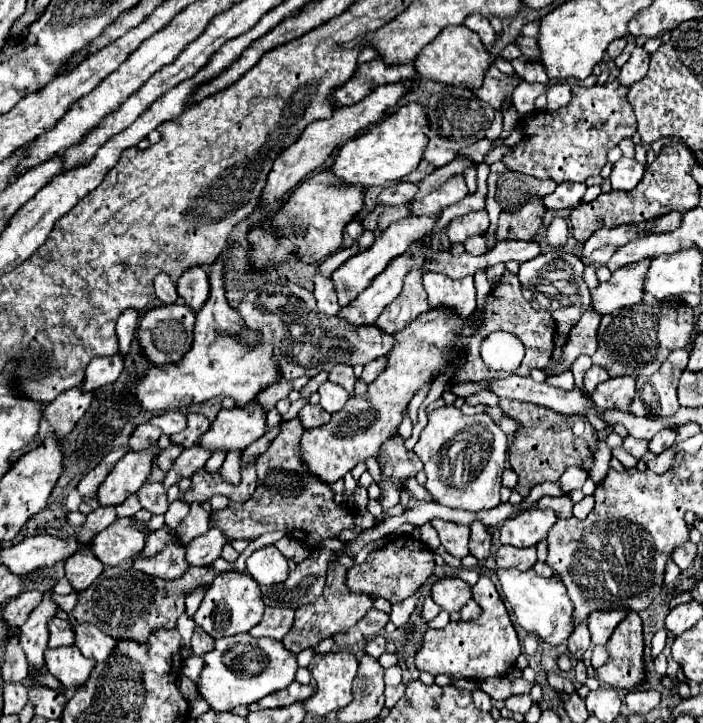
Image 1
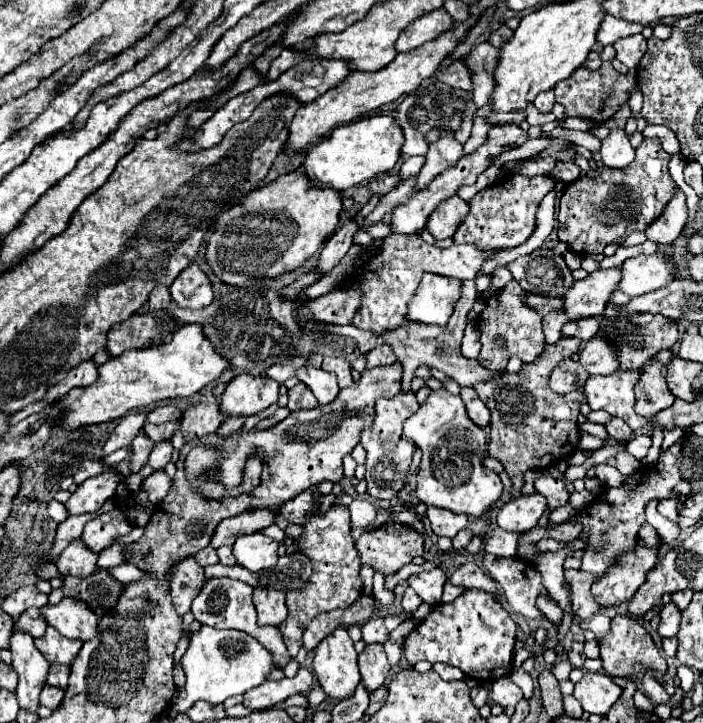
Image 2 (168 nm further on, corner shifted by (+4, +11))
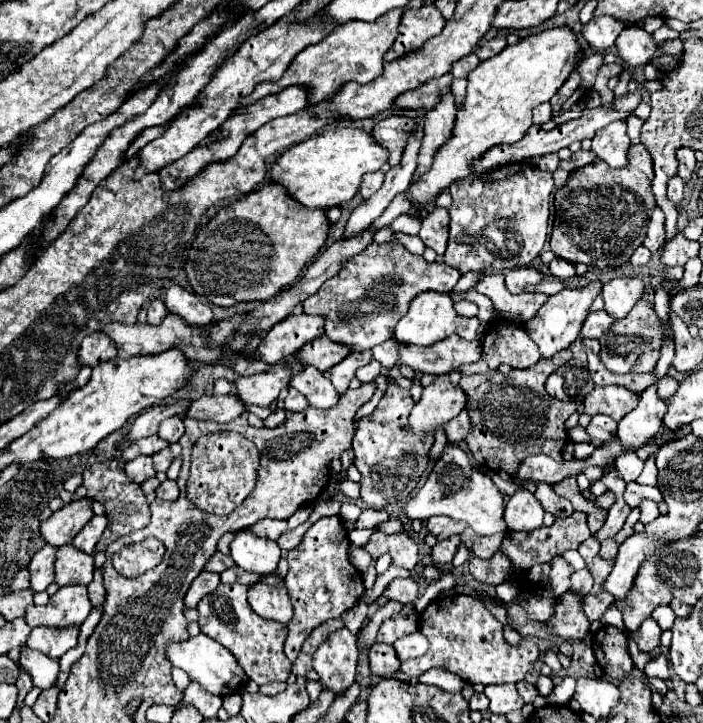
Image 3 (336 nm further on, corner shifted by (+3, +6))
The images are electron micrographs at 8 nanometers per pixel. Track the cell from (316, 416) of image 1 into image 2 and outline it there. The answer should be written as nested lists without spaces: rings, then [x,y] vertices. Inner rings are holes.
[[[297,383],[295,387],[289,389],[289,403],[287,403],[287,407],[289,407],[291,411],[313,409],[313,407],[317,407],[317,405],[319,405],[319,401],[313,397],[313,393],[311,393],[311,389],[309,389],[307,385]]]

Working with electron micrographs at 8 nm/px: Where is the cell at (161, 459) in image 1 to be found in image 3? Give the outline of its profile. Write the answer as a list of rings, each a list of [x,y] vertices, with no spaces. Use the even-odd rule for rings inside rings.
[[[164,448],[162,452],[154,454],[154,456],[152,456],[152,460],[154,460],[154,468],[156,468],[158,472],[166,472],[166,470],[170,468],[170,464],[172,464],[174,456],[172,456],[170,448]]]

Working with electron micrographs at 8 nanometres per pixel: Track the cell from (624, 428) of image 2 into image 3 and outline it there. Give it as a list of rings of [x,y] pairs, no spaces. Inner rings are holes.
[[[594,416],[594,418],[590,420],[590,424],[586,426],[586,432],[588,432],[590,438],[608,442],[608,440],[614,438],[616,422],[614,422],[612,418],[606,418],[606,416]]]

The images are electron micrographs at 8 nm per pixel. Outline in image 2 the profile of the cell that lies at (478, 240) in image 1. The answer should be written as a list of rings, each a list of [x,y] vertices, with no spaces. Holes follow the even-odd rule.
[[[519,173],[505,175],[499,183],[493,183],[479,191],[471,201],[469,217],[459,225],[453,235],[455,243],[473,243],[479,249],[511,249],[529,239],[535,229],[535,211],[541,199],[555,187],[551,177],[523,177]]]

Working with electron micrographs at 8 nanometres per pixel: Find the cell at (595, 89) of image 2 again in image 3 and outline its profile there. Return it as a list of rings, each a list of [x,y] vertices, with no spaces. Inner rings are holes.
[[[594,52],[592,56],[586,56],[586,58],[582,60],[582,64],[578,66],[578,72],[580,72],[580,76],[582,76],[582,86],[584,86],[584,84],[588,84],[588,86],[594,84],[596,72],[598,72],[598,68],[602,66],[602,58],[604,58],[602,52]]]

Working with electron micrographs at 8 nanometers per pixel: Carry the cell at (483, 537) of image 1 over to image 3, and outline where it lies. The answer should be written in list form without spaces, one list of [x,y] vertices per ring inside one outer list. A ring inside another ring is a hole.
[[[450,536],[450,538],[442,540],[442,542],[438,542],[438,544],[432,548],[432,552],[430,552],[432,562],[434,562],[436,566],[446,566],[446,564],[450,564],[452,558],[454,558],[454,554],[456,554],[458,544],[460,544],[460,536]]]

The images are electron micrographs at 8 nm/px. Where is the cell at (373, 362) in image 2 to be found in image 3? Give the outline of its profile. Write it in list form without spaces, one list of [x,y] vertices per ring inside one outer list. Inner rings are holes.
[[[456,334],[428,348],[400,344],[400,364],[434,376],[458,370],[462,364],[478,362],[478,358],[482,358],[482,344],[478,340],[462,340]]]

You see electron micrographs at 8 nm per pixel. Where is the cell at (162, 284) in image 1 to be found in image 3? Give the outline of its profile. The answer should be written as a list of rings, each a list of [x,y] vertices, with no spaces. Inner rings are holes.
[[[154,300],[150,306],[148,306],[148,324],[160,324],[164,318],[166,318],[168,310],[164,306],[162,300]]]

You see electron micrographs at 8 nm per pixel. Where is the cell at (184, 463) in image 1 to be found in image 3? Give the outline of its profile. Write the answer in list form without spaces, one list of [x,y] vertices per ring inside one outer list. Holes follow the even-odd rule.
[[[236,394],[228,396],[202,396],[194,400],[186,412],[190,418],[212,420],[212,422],[230,422],[244,412],[244,404],[238,402]]]

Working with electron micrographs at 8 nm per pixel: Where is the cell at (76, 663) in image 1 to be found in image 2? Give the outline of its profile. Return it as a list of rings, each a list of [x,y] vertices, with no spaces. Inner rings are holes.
[[[49,627],[41,639],[35,639],[35,647],[43,653],[43,657],[49,663],[71,665],[79,653],[79,649],[83,647],[83,641],[67,639],[61,633],[57,633],[57,629]]]

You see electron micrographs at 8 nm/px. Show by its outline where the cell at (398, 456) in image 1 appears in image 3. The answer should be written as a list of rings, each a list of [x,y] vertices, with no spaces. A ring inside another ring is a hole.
[[[388,376],[388,388],[376,410],[362,418],[358,422],[352,450],[354,450],[354,466],[362,474],[360,480],[360,498],[370,508],[384,508],[390,502],[402,502],[410,498],[412,490],[416,488],[418,480],[422,478],[426,466],[430,448],[434,444],[432,436],[418,436],[410,430],[408,416],[414,408],[414,400],[408,390],[400,388],[398,384],[390,382]]]

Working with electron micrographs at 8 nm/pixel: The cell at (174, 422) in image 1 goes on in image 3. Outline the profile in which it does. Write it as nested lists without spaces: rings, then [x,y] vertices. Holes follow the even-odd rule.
[[[172,416],[172,418],[166,418],[162,424],[160,424],[160,430],[158,430],[158,436],[162,440],[166,440],[168,444],[174,444],[178,442],[178,438],[184,434],[184,424],[182,424],[182,418],[180,416]]]

